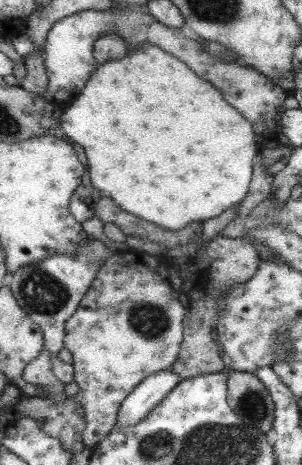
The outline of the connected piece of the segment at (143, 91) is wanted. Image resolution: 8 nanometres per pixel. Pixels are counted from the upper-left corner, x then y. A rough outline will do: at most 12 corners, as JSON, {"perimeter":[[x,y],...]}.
{"perimeter":[[154,44],[63,110],[92,185],[178,231],[248,193],[253,124]]}

